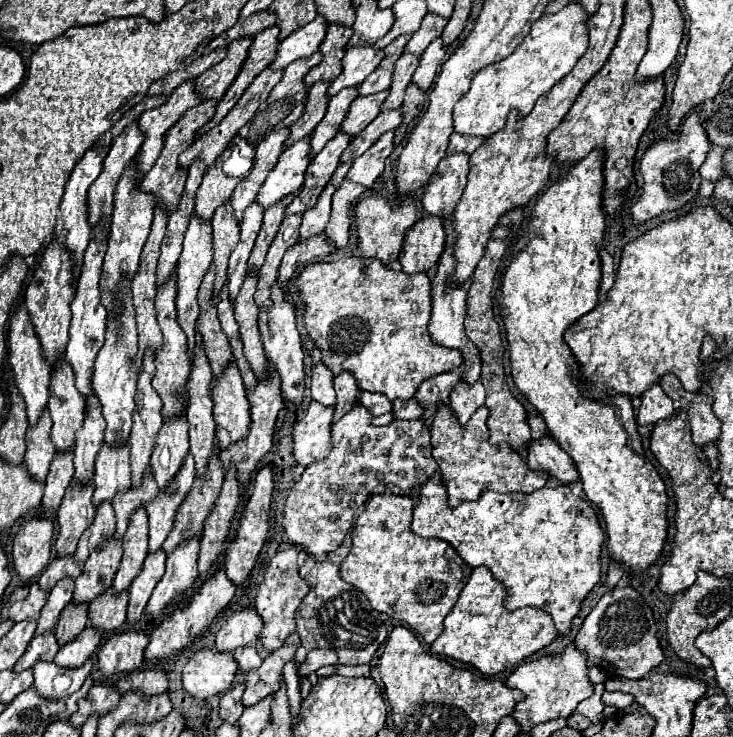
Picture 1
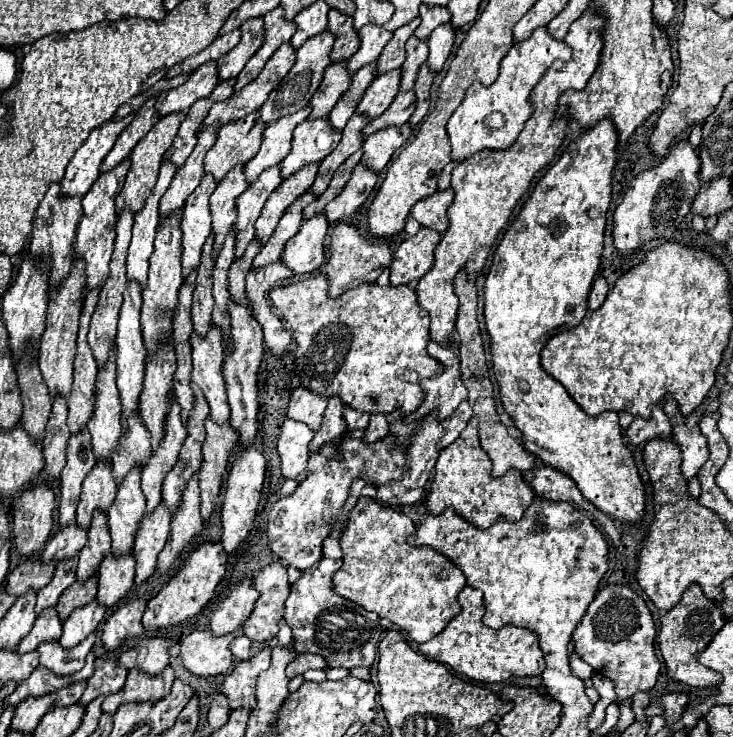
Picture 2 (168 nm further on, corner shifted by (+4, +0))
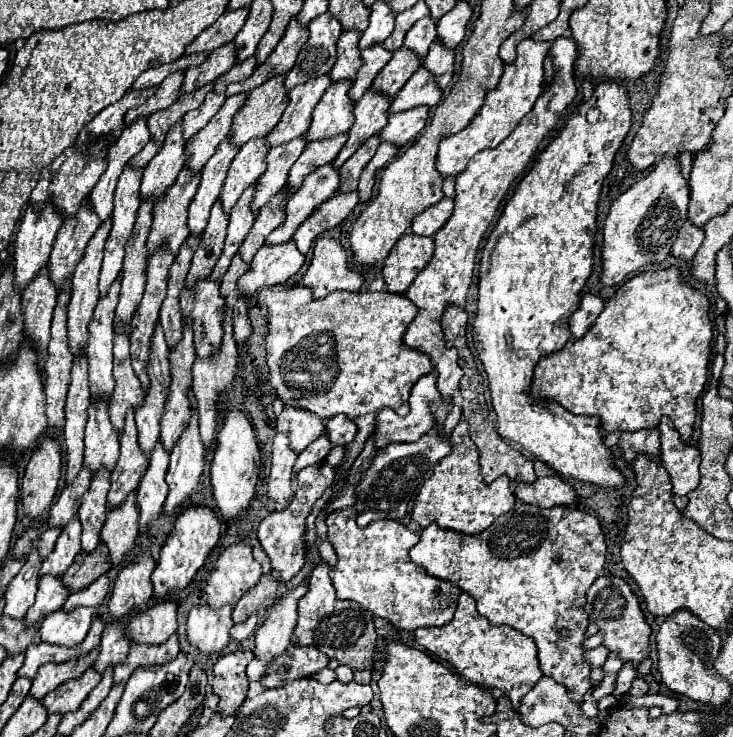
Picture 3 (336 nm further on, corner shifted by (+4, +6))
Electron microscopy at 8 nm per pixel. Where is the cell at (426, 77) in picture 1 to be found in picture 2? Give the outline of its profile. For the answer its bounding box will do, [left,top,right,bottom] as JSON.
[427,23,455,71]

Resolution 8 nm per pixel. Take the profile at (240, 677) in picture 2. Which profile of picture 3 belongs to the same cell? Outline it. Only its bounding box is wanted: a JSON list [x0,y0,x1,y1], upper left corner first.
[213,651,255,717]

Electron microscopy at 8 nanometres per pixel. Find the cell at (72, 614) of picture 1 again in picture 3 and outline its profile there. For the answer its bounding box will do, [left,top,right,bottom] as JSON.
[63,543,109,593]

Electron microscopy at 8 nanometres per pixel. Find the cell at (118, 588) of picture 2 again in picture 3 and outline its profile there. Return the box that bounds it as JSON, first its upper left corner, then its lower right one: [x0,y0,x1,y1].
[101,493,139,567]

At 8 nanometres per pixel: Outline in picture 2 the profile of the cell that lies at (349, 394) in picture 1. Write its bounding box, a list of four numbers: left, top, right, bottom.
[309,399,347,453]

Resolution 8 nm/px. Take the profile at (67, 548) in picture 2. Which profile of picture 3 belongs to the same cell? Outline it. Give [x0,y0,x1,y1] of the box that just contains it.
[47,467,91,529]

